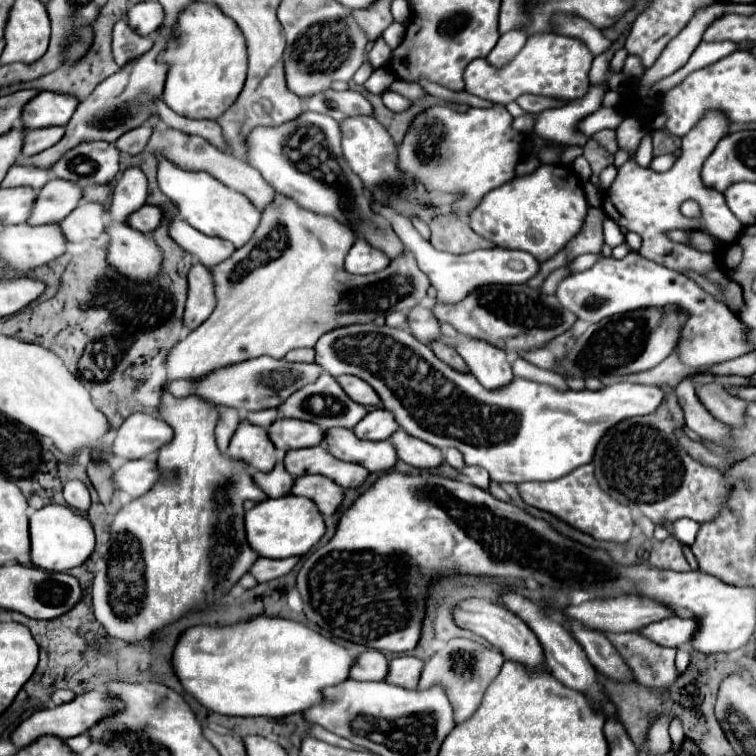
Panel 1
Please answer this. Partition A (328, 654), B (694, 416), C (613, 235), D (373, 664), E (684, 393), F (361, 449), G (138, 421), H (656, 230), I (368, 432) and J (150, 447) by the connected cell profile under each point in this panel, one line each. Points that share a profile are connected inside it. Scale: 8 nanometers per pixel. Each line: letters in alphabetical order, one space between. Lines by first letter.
A
B E
C
D
F
G J
H
I

